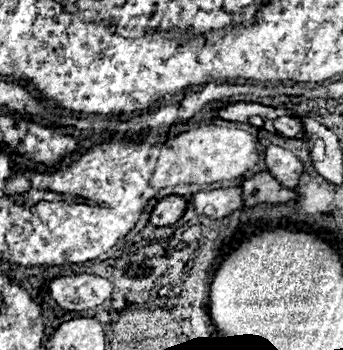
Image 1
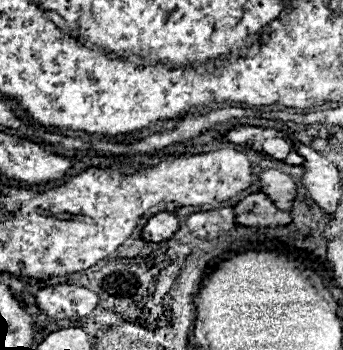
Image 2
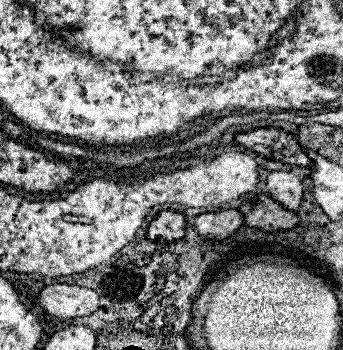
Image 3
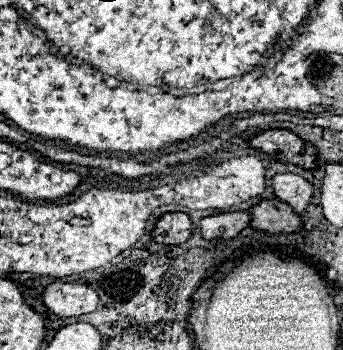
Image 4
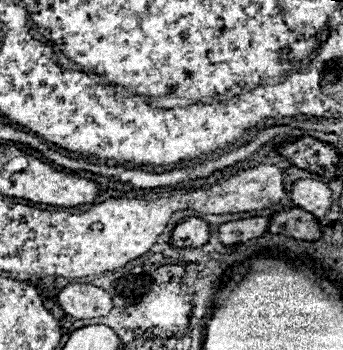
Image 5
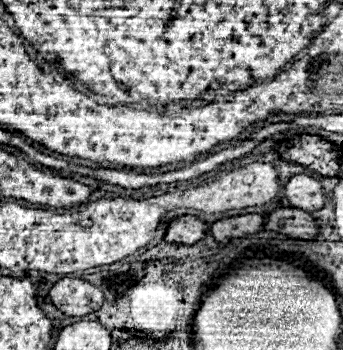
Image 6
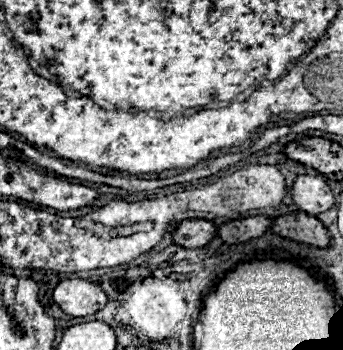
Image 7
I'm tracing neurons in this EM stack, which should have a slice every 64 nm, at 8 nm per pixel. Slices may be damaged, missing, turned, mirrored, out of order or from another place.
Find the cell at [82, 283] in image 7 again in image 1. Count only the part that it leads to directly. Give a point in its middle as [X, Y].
[75, 293]

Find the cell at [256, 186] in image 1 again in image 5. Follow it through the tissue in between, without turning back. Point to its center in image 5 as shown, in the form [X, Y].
[295, 223]

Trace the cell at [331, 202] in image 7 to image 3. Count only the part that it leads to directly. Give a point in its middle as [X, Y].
[287, 188]

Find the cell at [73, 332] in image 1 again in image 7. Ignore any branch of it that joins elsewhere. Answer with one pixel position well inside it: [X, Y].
[85, 348]

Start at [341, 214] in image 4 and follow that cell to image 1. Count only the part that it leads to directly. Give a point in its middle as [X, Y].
[333, 167]

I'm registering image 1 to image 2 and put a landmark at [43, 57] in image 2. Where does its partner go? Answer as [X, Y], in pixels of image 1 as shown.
[50, 46]

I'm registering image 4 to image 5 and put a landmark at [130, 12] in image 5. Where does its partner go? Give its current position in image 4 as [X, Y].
[115, 9]

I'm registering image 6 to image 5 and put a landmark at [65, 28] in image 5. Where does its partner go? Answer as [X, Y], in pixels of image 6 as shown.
[51, 25]

